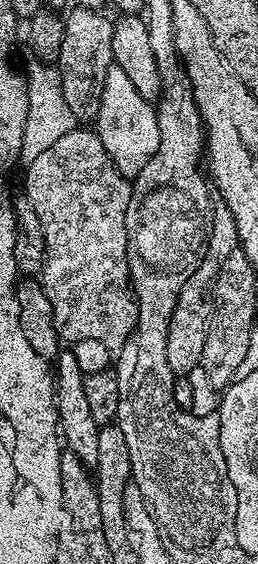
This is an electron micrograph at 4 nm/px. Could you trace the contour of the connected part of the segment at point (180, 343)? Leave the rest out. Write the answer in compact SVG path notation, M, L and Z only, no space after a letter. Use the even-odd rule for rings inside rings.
M215 199L212 203L212 230L208 238L208 246L200 266L184 282L184 290L180 290L180 298L176 298L176 310L172 310L168 322L168 338L166 339L166 353L168 366L173 370L175 377L186 378L192 370L196 370L202 363L204 342L208 342L210 329L210 314L212 311L212 293L214 279L220 274L220 266L224 266L224 258L238 248L238 235L236 234L236 220L232 218L232 210L224 201Z

